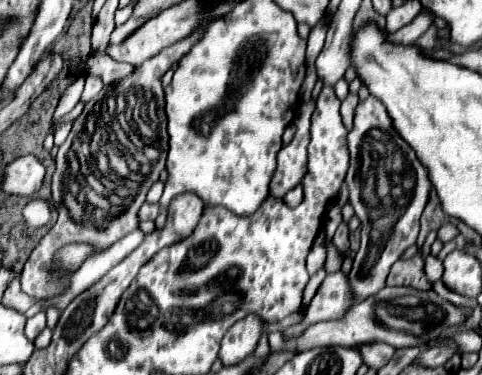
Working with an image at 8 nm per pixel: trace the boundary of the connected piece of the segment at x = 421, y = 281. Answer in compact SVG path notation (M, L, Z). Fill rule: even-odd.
M418 254L418 266L412 266L408 260L398 260L388 274L388 286L414 286L418 290L428 290L428 278L424 274L424 260Z

